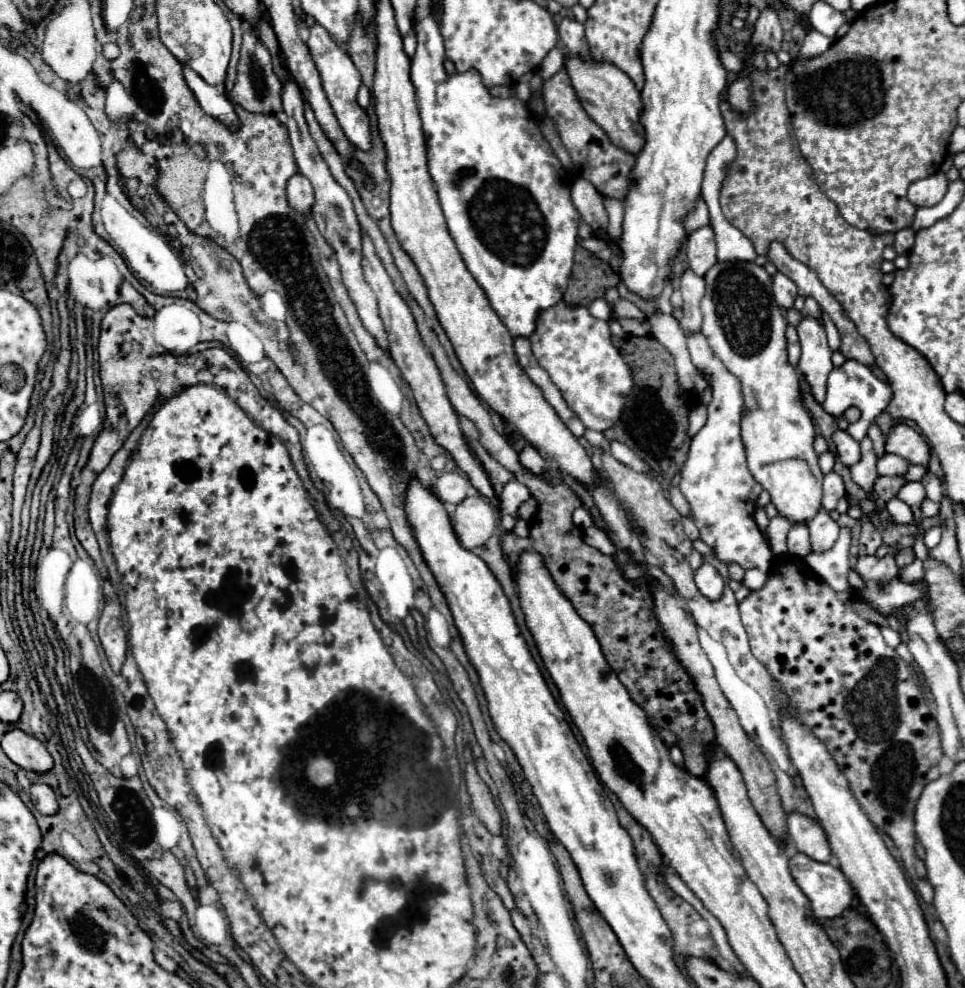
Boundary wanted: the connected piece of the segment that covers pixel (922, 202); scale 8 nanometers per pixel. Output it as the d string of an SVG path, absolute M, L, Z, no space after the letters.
M937 171L935 175L919 179L909 187L909 201L913 201L917 207L931 207L945 197L947 185L947 175Z

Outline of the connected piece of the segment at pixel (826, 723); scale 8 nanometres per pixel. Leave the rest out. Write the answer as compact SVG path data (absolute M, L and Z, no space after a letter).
M775 555L767 583L739 601L741 623L747 631L751 651L767 667L771 677L777 677L783 693L793 701L793 705L797 705L801 721L805 721L805 725L809 725L809 729L825 741L827 749L833 753L833 759L841 765L845 777L849 777L849 785L857 801L873 825L893 839L913 885L925 903L931 903L933 887L925 877L923 861L915 855L917 837L913 829L913 815L923 787L941 775L939 761L943 751L937 721L927 707L909 665L883 641L881 629L875 623L861 619L853 611L853 589L833 591L823 579L809 573L803 563L787 561L801 559Z

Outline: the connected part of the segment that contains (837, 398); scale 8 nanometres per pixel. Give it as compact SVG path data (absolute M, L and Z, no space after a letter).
M847 359L841 367L835 367L829 375L829 381L827 381L827 399L825 399L825 405L823 409L833 415L833 417L841 417L849 407L859 407L861 409L861 418L851 423L847 429L849 435L853 435L857 441L861 441L865 435L867 435L867 429L871 425L871 421L889 405L893 397L893 391L887 383L883 383L881 379L877 379L869 367L853 361L853 359Z

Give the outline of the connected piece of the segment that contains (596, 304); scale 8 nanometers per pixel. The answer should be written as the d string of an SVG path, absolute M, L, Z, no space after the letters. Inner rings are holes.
M595 299L595 301L589 305L589 311L591 311L591 315L593 315L593 317L603 319L603 321L609 321L609 319L613 319L613 317L615 317L613 309L609 307L609 303L607 303L605 299Z

